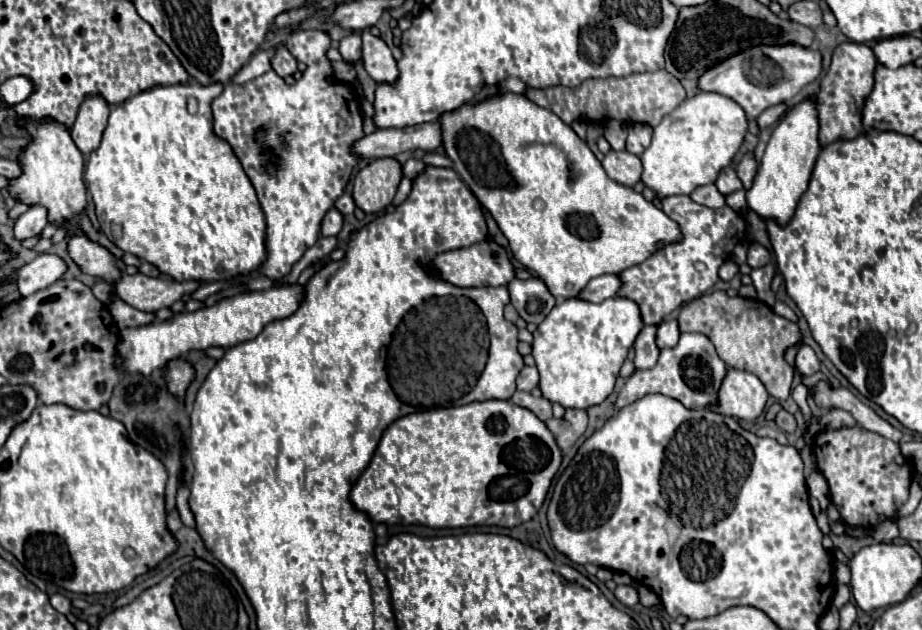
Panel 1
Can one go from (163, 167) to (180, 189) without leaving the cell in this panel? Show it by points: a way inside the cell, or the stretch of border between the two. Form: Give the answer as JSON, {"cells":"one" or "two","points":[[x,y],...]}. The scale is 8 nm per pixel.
{"cells":"one","points":[[168,180]]}

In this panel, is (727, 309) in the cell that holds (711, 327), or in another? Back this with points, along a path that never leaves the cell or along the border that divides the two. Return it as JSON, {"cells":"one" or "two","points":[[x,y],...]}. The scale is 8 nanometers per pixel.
{"cells":"one","points":[[717,316]]}

